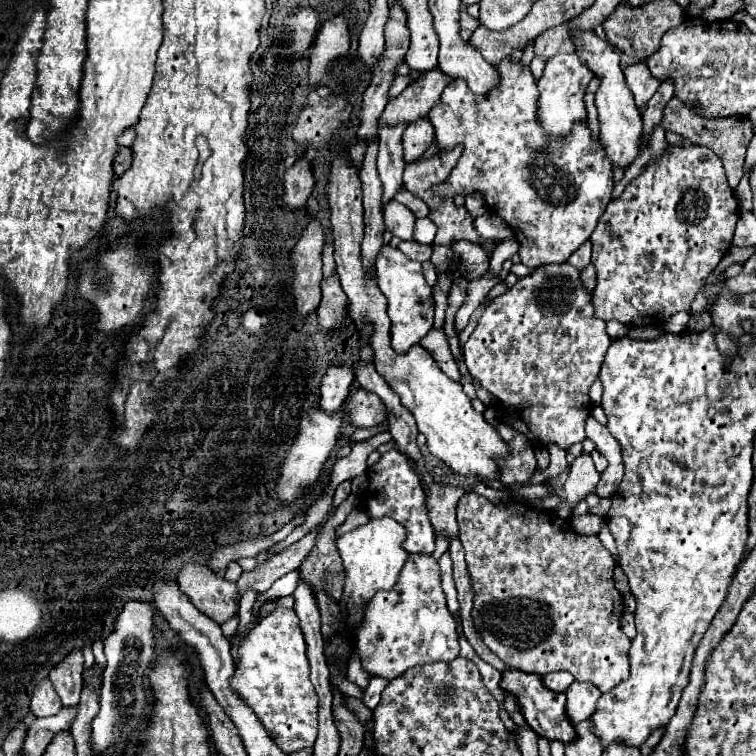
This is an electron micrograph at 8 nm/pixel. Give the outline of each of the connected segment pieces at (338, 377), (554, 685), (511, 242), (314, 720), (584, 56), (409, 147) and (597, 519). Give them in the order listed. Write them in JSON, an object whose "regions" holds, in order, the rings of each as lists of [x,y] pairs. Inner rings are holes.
{"regions":[[[[330,367],[324,375],[324,381],[322,381],[322,397],[320,397],[320,407],[326,411],[326,413],[336,413],[346,397],[348,397],[348,387],[350,383],[354,381],[354,375],[348,367]]],[[[556,671],[556,673],[546,673],[542,675],[542,681],[544,685],[550,689],[550,691],[566,691],[566,687],[574,681],[572,673],[564,673],[564,671]]],[[[514,237],[500,241],[498,247],[494,249],[494,253],[490,255],[489,271],[492,274],[499,275],[502,270],[502,263],[504,263],[506,259],[510,259],[516,251],[518,251],[518,241],[516,241]]],[[[278,607],[268,617],[264,617],[256,627],[250,629],[246,637],[242,637],[238,645],[238,665],[230,679],[230,689],[256,713],[260,723],[272,735],[276,745],[284,753],[294,753],[304,747],[312,747],[318,733],[318,695],[308,679],[310,665],[306,659],[306,643],[298,625],[298,617],[292,609]]],[[[576,31],[572,33],[572,41],[576,43],[578,57],[588,63],[588,67],[602,79],[596,91],[596,107],[598,107],[598,121],[600,121],[600,143],[606,151],[606,157],[612,161],[612,167],[626,169],[640,151],[640,133],[642,133],[642,115],[634,103],[632,91],[624,81],[624,73],[620,67],[618,55],[612,47],[602,41],[594,31]]],[[[416,119],[406,125],[402,135],[402,147],[404,147],[404,159],[408,163],[416,161],[432,143],[434,139],[434,127],[428,119]]],[[[586,513],[586,515],[580,515],[580,517],[572,517],[572,527],[576,533],[582,533],[582,535],[592,535],[596,537],[600,533],[604,525],[604,517],[600,515],[592,515],[592,513]]]]}

